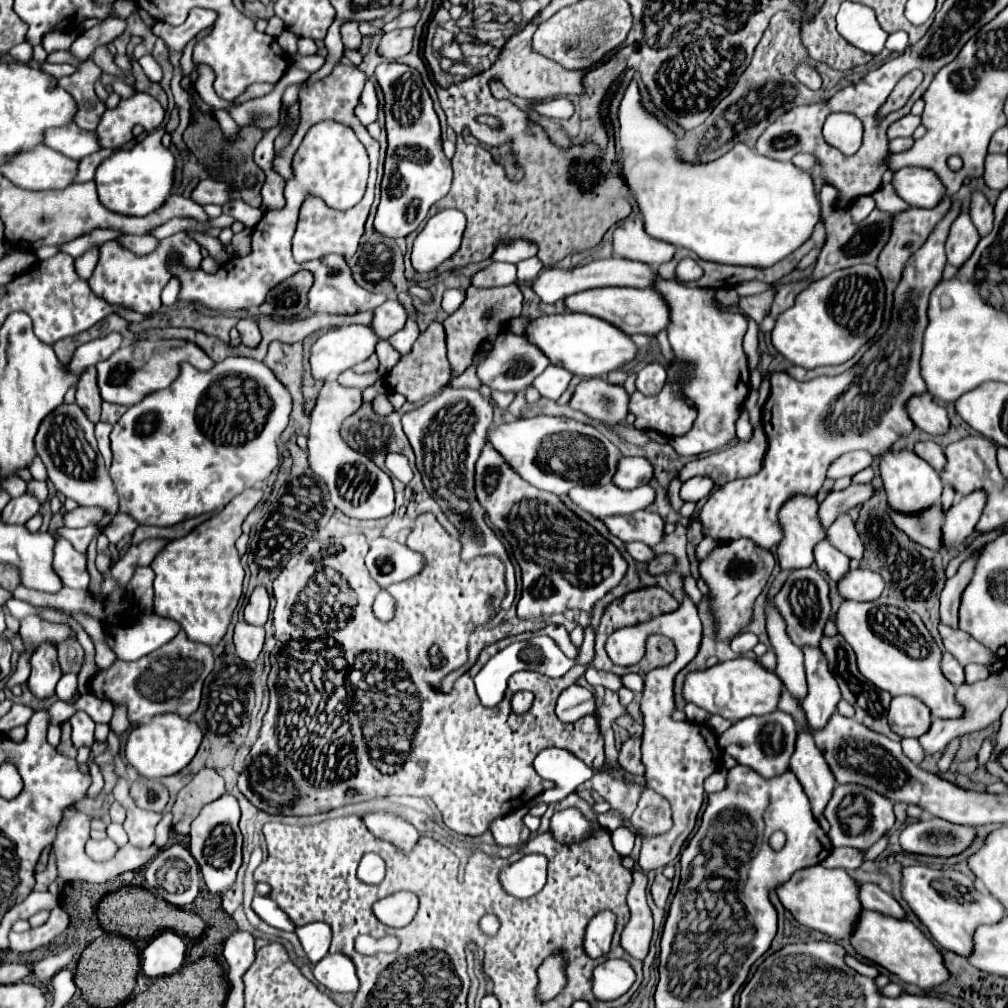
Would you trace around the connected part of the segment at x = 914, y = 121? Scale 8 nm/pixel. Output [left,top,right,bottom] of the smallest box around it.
[886,114,920,140]

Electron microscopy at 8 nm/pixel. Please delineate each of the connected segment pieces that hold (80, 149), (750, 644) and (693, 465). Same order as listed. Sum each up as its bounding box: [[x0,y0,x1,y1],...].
[[42,124,100,160],[730,632,758,654],[678,426,768,486]]

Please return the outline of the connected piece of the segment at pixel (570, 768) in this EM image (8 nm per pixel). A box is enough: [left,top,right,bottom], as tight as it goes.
[530,748,600,808]

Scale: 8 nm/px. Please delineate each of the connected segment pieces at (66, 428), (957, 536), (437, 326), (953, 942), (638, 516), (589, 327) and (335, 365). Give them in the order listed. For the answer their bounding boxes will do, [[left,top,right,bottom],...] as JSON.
[[36,404,118,516],[942,492,986,550],[386,322,452,402],[900,864,1006,956],[600,510,664,546],[524,312,638,378],[312,324,380,380]]

